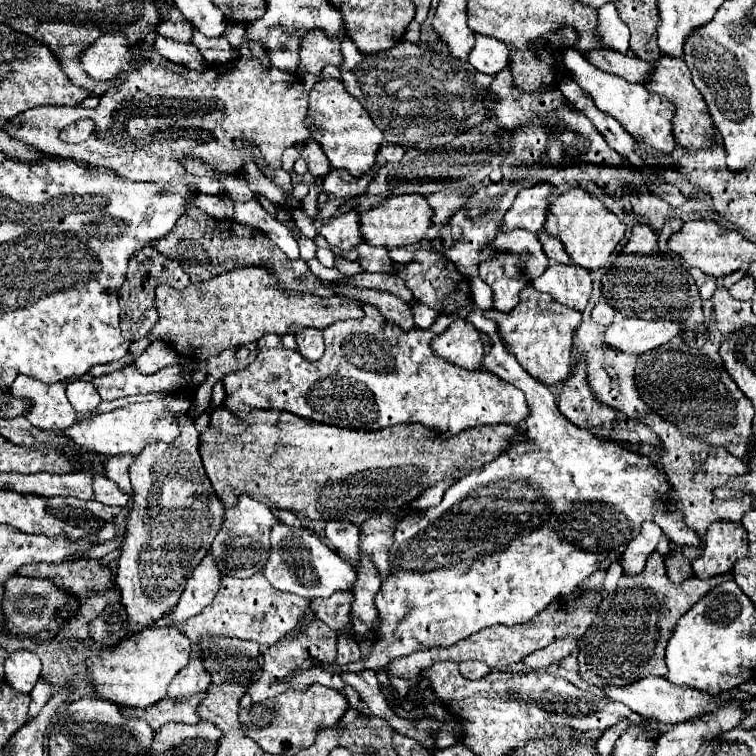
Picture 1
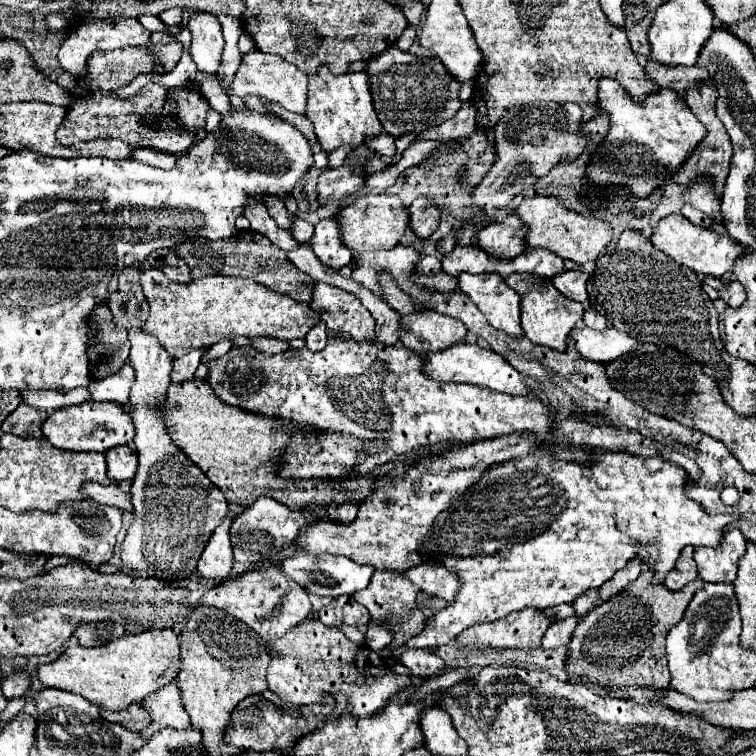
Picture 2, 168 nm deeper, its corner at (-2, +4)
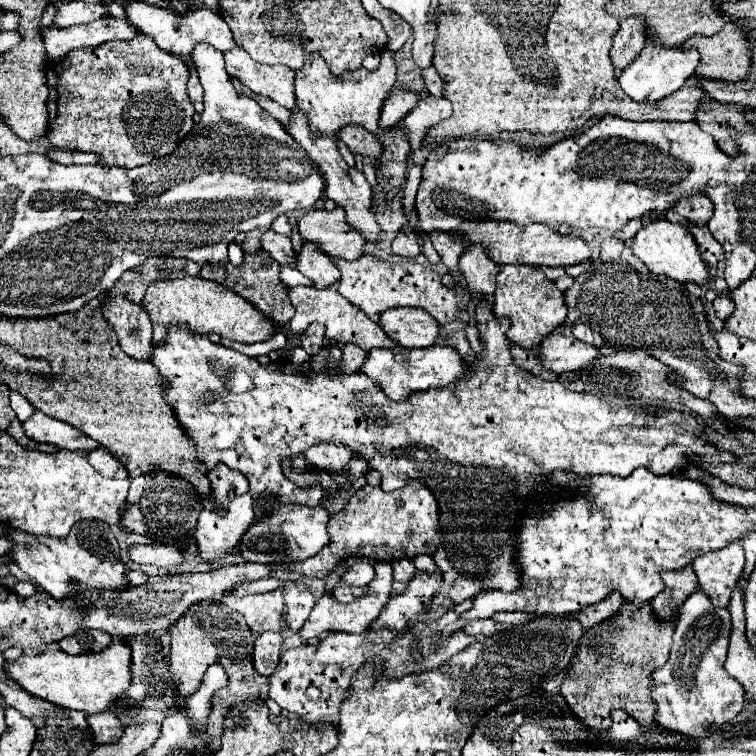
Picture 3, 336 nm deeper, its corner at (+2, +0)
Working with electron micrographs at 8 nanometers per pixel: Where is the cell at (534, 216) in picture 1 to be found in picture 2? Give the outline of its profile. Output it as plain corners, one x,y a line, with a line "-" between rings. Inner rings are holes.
507,215
501,223
493,221
477,235
477,243
501,259
517,257
525,251
525,223
517,215

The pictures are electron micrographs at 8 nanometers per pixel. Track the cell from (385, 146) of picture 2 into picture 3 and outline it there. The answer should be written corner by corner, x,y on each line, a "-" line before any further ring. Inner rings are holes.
345,125
345,129
341,129
341,133
337,133
337,139
343,141
351,153
359,153
363,157
373,157
377,159
381,155
381,145
377,141
377,137
373,133
369,133
367,129
361,129
359,125

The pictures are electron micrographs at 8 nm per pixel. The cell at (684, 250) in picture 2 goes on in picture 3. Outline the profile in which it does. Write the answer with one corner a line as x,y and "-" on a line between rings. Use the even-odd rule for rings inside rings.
667,219
651,221
635,235
631,249
633,249
633,255
637,255
653,275
665,275
679,283
697,283
697,285
705,285
711,279
709,269
701,259
701,253
697,249
697,243
691,231
681,223
667,221

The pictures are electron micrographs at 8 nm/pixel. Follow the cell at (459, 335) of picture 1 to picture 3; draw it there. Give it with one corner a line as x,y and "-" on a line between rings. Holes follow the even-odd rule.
387,309
379,317
381,329
407,349
431,347
439,337
439,325
421,309

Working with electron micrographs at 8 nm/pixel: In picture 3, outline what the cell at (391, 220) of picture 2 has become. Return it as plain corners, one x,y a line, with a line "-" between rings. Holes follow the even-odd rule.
341,207
333,211
307,211
297,219
297,231
303,241
313,243
321,253
341,259
357,259
363,255
365,239
361,233
349,229
345,211

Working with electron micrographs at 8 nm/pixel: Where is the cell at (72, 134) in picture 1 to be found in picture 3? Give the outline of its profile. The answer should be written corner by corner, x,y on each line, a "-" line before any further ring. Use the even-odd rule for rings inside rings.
137,33
133,41
107,41
99,47
73,49
63,61
47,61
47,139
57,149
85,151
101,155
99,165
119,165
121,169
151,163
169,155
193,129
193,103
187,95
189,69
177,57
161,51
149,35

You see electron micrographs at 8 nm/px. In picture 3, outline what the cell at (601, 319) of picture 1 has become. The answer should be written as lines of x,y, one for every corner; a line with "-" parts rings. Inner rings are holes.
577,323
573,325
571,329
573,337
579,339
579,341
585,341
587,345
593,345
593,347
603,347
603,339
589,327
589,325
583,325
583,323

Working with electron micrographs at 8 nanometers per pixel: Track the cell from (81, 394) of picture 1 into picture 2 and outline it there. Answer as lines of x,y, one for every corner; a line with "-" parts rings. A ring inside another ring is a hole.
77,387
67,393
54,392
54,390
26,389
21,393
23,401
27,401
33,407
39,407
43,411
51,412
65,406
79,405
81,401
91,401
87,387

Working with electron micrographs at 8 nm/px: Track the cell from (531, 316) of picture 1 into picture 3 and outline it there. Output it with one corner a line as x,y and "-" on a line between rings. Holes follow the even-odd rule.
503,265
499,269
497,287
493,295
493,311
497,317
509,319
509,341
533,351
537,351
541,341
567,317
563,293
555,287
553,281
545,277
545,273
539,267
529,265

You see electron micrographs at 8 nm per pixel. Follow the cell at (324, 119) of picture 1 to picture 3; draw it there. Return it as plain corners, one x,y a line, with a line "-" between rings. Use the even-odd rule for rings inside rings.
391,51
381,53
381,65
375,71
367,71
359,67
355,71
333,75
325,61
319,55
309,55
295,71
295,101
301,111
309,117
309,125
313,131
335,135
341,127
355,123
365,127
371,133
379,131
381,105
395,83
395,59

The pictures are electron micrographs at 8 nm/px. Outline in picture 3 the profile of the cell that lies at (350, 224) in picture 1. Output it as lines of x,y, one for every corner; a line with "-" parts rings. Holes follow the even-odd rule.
305,243
297,257
297,269
313,281
313,287
327,289
329,285
339,281
337,267
333,259
329,259
325,253
319,253
313,245

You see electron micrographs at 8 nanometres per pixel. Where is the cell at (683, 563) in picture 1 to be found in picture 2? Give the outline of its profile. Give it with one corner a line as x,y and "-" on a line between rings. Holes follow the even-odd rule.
693,565
693,567
689,567
689,569
685,569
685,571
679,571
679,569
675,567
675,569
673,569
673,571
669,571
669,575
665,577
663,585
665,585
667,589
671,589
671,591
677,591
677,589
685,587
689,581
693,581
695,577
697,577
695,565

